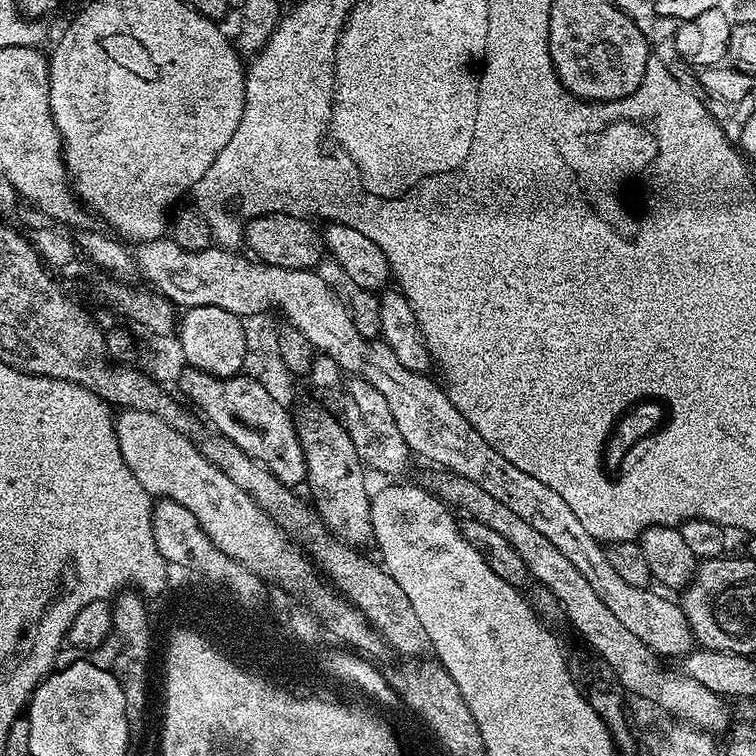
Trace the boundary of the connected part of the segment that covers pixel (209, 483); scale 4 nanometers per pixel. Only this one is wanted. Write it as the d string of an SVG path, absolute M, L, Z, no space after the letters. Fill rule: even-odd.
M123 409L115 417L114 423L118 450L122 450L122 458L126 466L130 466L130 474L134 474L138 482L142 482L147 495L181 503L190 510L191 514L194 514L194 517L198 518L198 522L212 540L213 548L240 561L243 567L252 567L263 578L269 578L271 581L277 579L280 583L294 588L305 599L303 601L314 612L316 618L322 621L323 627L329 633L332 631L341 640L339 642L341 645L360 654L370 654L368 652L376 652L380 646L382 647L381 635L373 628L367 617L351 601L345 599L336 588L325 583L321 573L314 567L313 561L289 539L287 533L260 508L258 502L246 490L242 490L237 483L232 482L218 466L212 465L187 435L168 426L162 418L147 413L146 410Z

